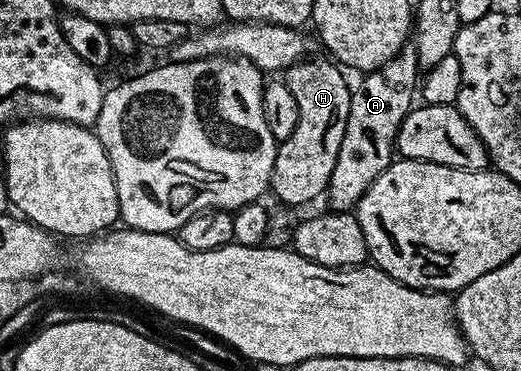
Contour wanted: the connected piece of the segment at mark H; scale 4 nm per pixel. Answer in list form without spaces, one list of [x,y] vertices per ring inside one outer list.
[[[308,58],[286,69],[285,83],[293,90],[293,98],[297,98],[297,130],[289,138],[285,138],[275,149],[275,165],[271,175],[270,191],[275,191],[275,200],[280,204],[296,206],[307,204],[324,195],[327,183],[333,174],[333,166],[337,166],[337,150],[341,150],[341,138],[345,138],[345,122],[349,122],[349,102],[352,85],[347,84],[344,69],[338,63],[327,60]]]

